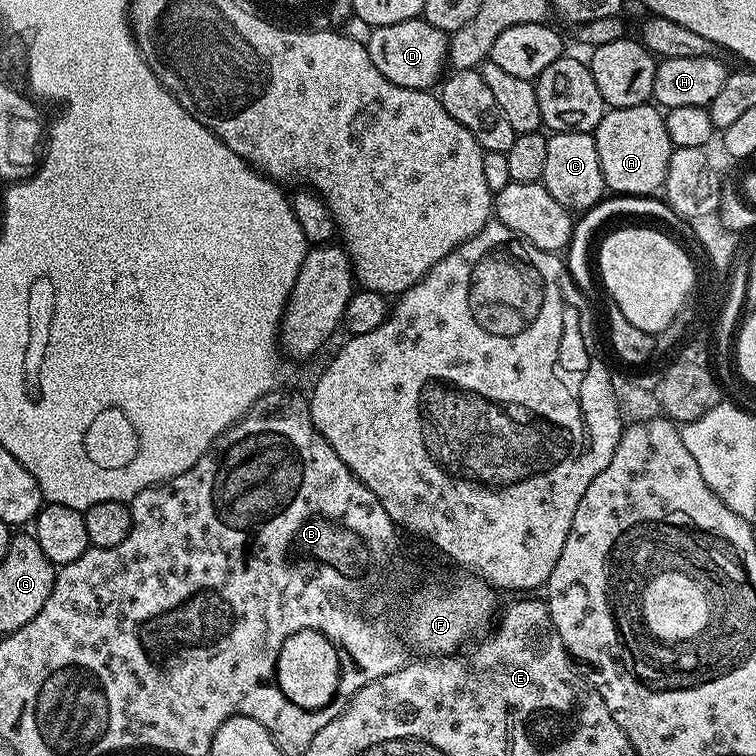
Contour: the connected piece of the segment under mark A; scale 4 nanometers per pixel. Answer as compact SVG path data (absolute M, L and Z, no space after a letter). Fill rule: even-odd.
M655 103L608 108L594 135L604 182L613 193L651 197L663 189L673 147L670 134L666 134L664 112Z

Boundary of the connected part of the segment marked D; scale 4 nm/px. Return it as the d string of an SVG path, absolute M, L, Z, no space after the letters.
M423 18L382 24L373 27L370 42L367 46L370 62L382 70L390 82L407 88L423 88L432 90L441 83L448 64L449 33L430 26Z

